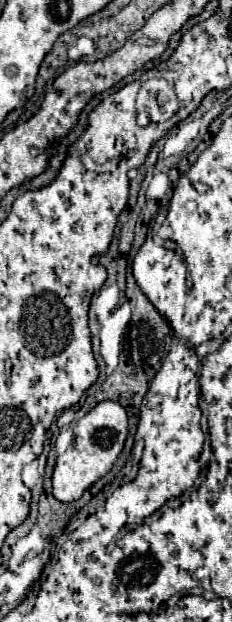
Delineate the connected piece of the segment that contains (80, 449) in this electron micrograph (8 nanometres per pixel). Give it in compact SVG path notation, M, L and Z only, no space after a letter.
M102 401L92 411L88 411L74 425L74 443L66 455L56 459L52 473L52 493L62 503L72 503L82 497L82 493L92 487L100 477L104 477L114 461L118 459L128 435L128 415L126 409L116 401Z

